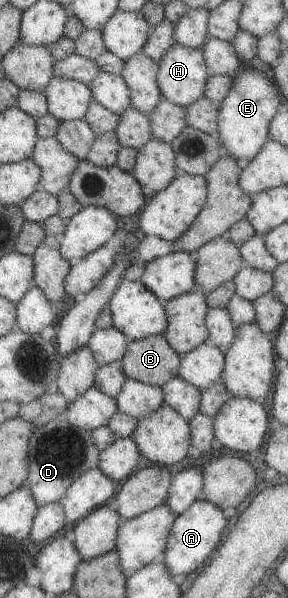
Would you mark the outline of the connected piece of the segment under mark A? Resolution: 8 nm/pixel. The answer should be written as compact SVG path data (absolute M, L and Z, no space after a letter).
M195 500L185 511L182 511L170 527L170 533L166 539L166 547L159 558L162 565L166 565L170 577L180 574L188 574L211 557L220 542L220 533L226 527L228 519L222 515L218 507L208 501Z

